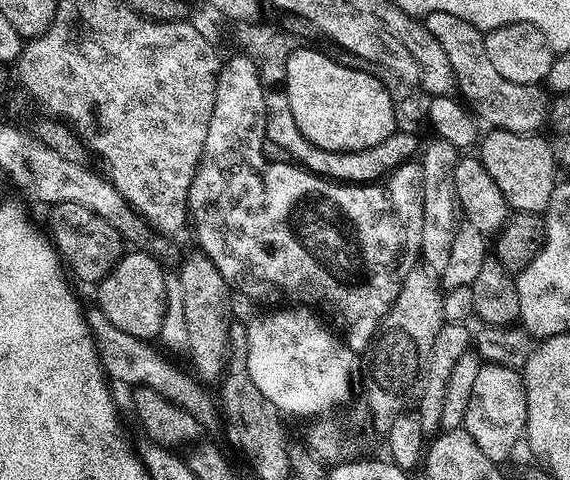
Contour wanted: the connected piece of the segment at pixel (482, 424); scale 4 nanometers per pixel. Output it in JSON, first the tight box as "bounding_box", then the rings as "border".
{"bounding_box":[462,365,527,463],"border":[[[483,365],[477,371],[469,407],[465,410],[462,428],[477,439],[477,447],[490,460],[504,463],[511,457],[515,444],[520,444],[527,427],[527,400],[523,389],[523,378],[516,370],[504,365]]]}

